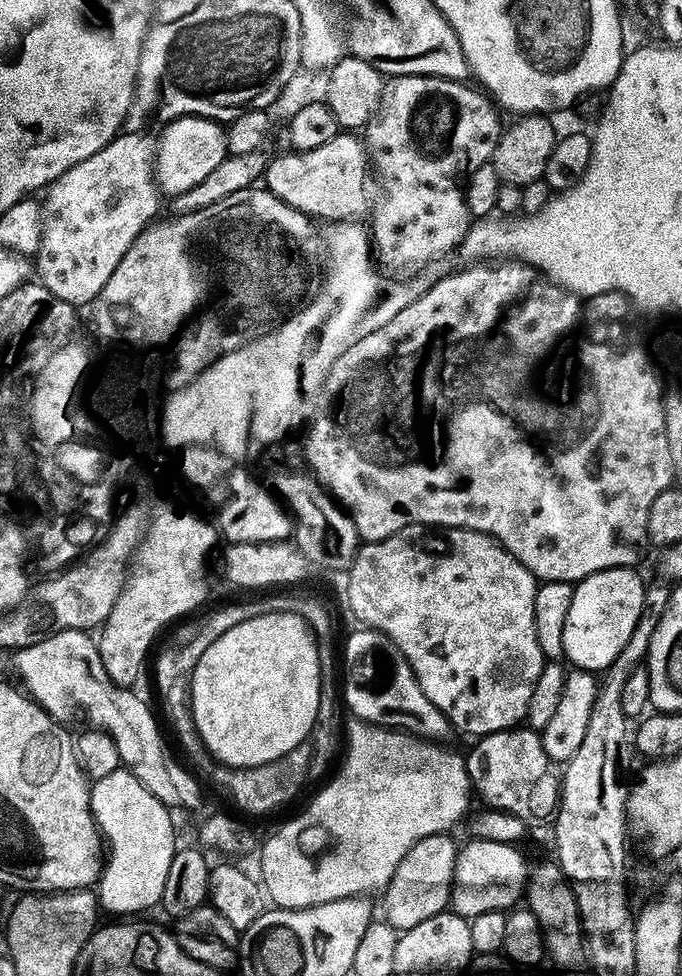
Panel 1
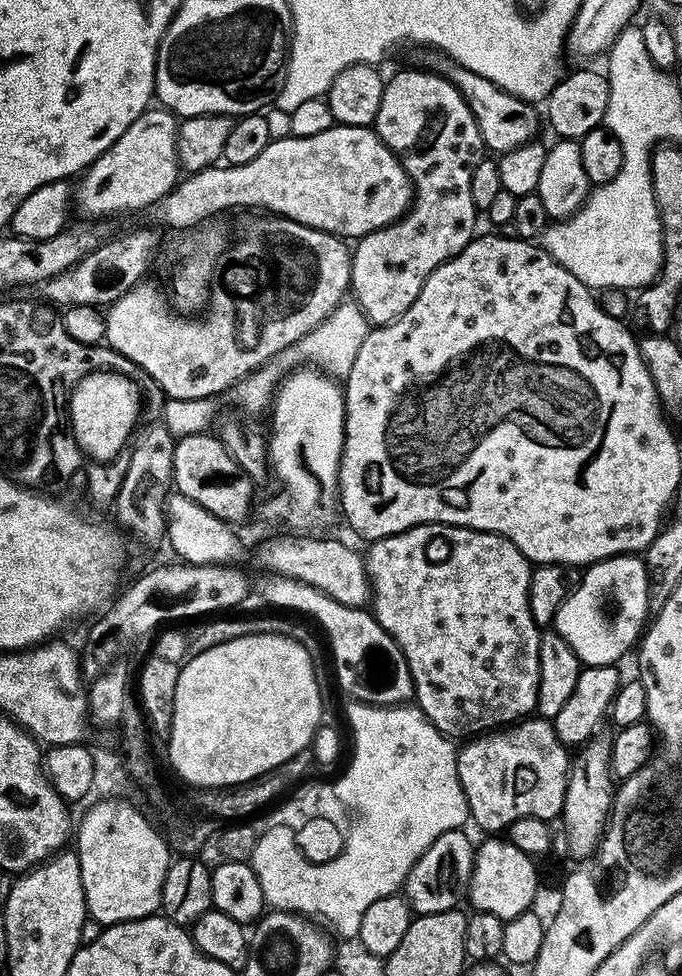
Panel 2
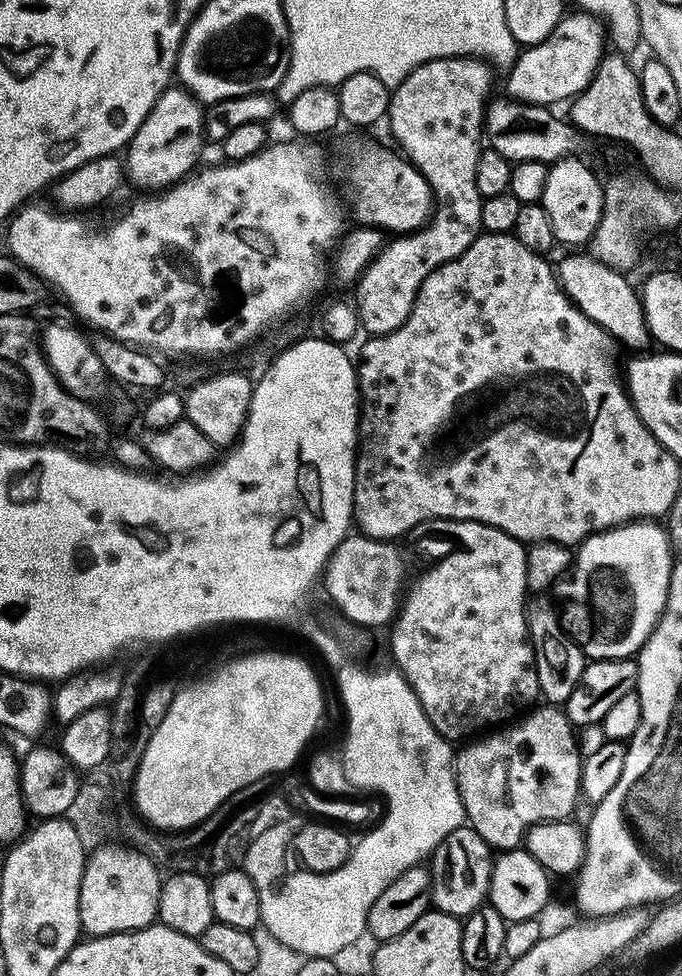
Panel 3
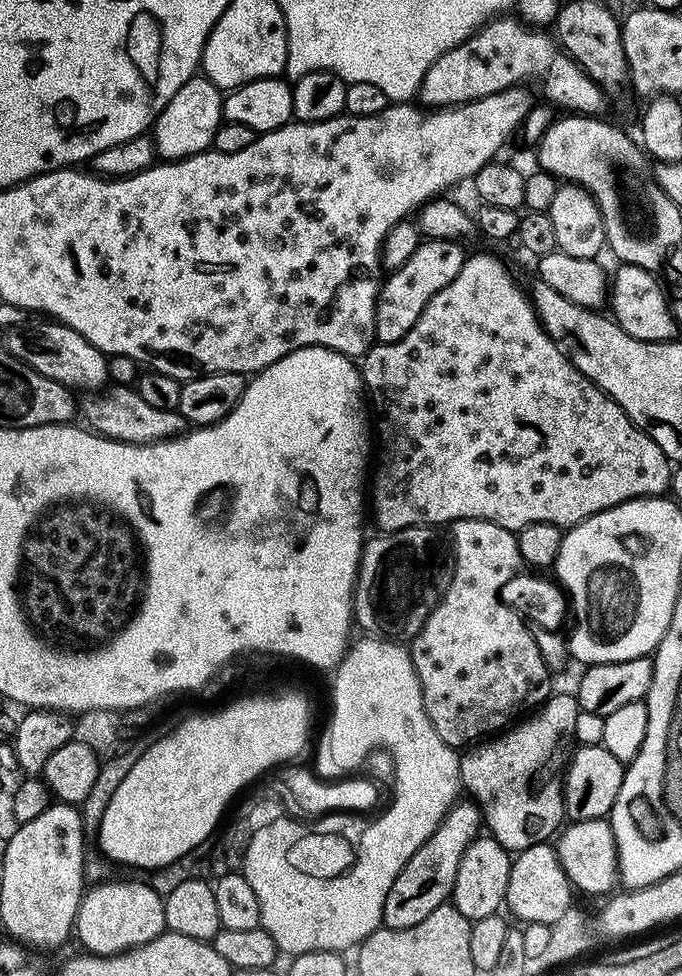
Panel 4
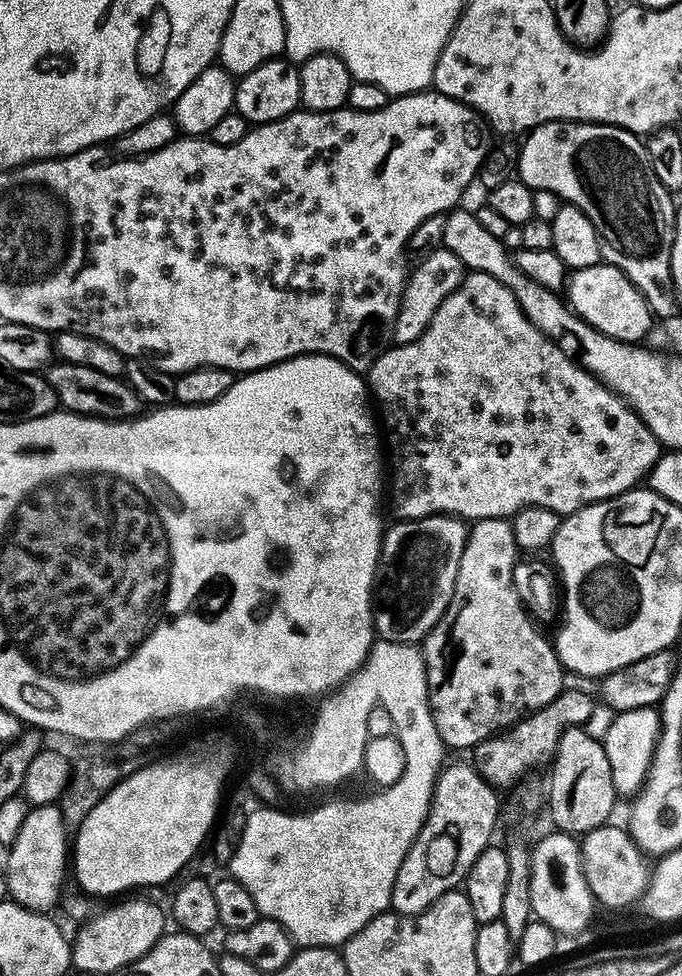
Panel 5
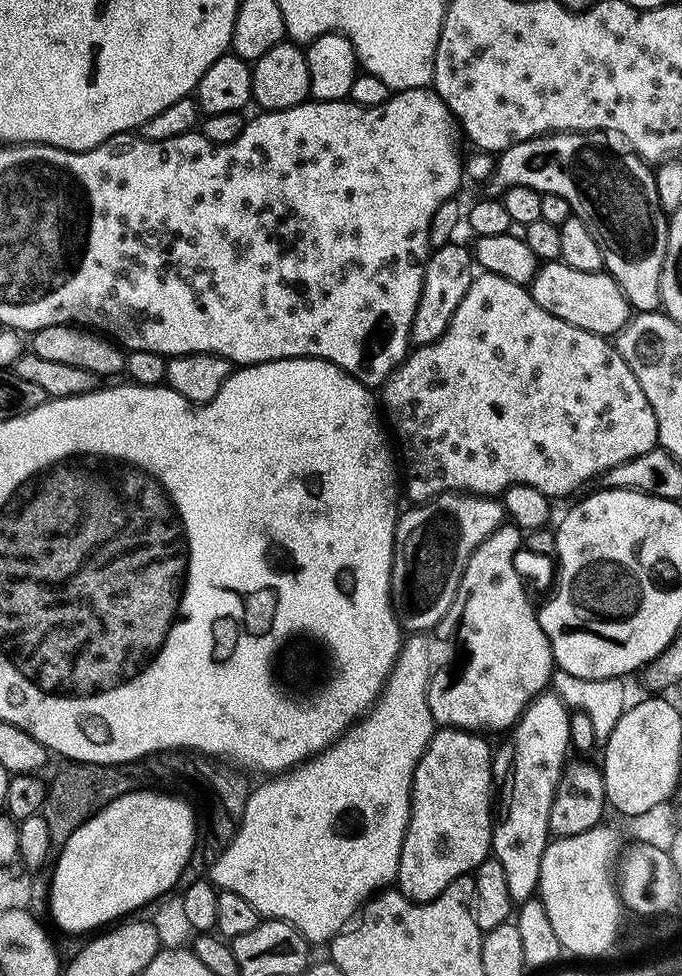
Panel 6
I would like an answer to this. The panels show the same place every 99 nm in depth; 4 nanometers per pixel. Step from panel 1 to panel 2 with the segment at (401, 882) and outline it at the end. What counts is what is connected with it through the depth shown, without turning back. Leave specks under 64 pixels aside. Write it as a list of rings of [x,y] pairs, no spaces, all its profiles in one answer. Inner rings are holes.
[[[455,828],[449,832],[443,832],[439,838],[430,845],[414,862],[412,869],[402,885],[402,896],[413,913],[425,916],[426,914],[438,914],[439,912],[451,912],[457,907],[459,900],[463,901],[468,894],[468,883],[472,877],[472,857],[474,855],[474,840],[467,836],[467,831]]]

